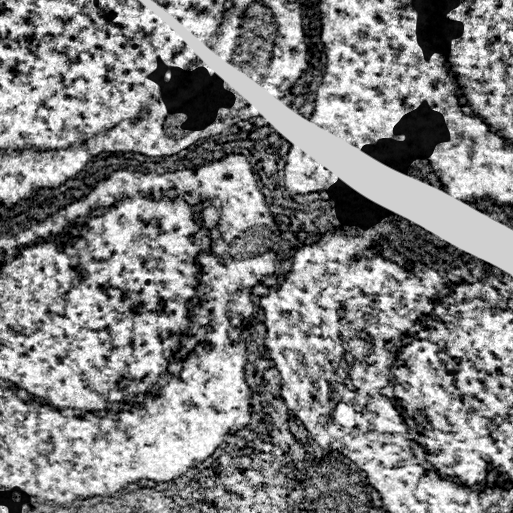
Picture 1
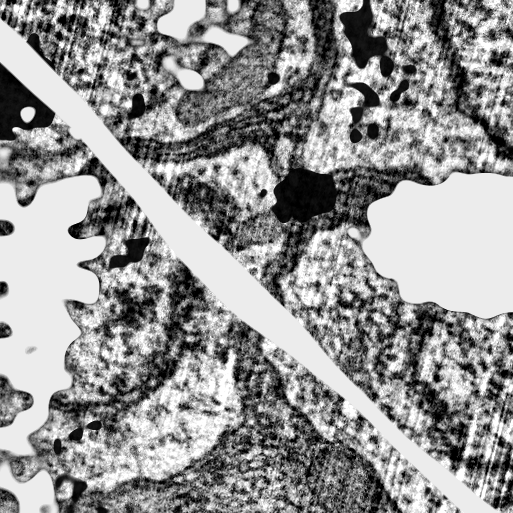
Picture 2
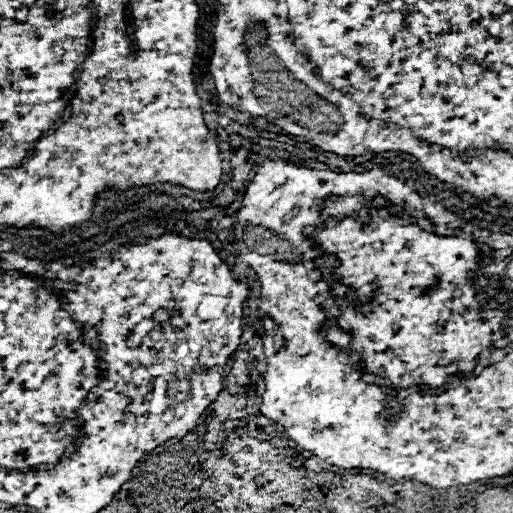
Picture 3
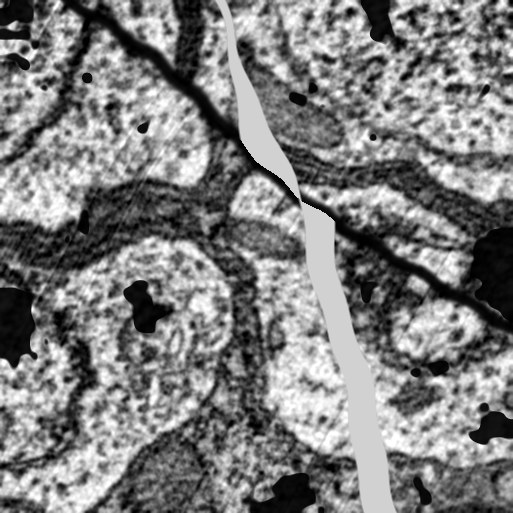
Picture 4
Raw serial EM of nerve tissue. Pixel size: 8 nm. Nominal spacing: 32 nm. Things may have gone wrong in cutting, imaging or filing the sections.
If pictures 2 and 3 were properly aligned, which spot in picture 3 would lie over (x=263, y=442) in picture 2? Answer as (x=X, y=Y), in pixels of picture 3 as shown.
(x=243, y=436)

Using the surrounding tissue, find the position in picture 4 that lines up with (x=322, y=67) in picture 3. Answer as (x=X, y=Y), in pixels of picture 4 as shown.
(x=320, y=79)

